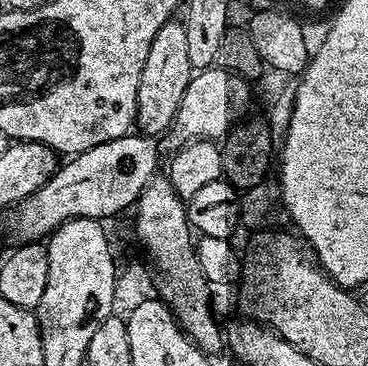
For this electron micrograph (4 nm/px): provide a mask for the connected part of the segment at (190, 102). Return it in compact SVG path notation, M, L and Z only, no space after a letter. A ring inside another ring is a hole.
M212 67L198 70L192 76L189 87L185 91L185 99L175 116L173 133L186 143L196 139L219 139L226 134L232 124L244 116L243 113L253 105L253 89L244 78L226 69Z

